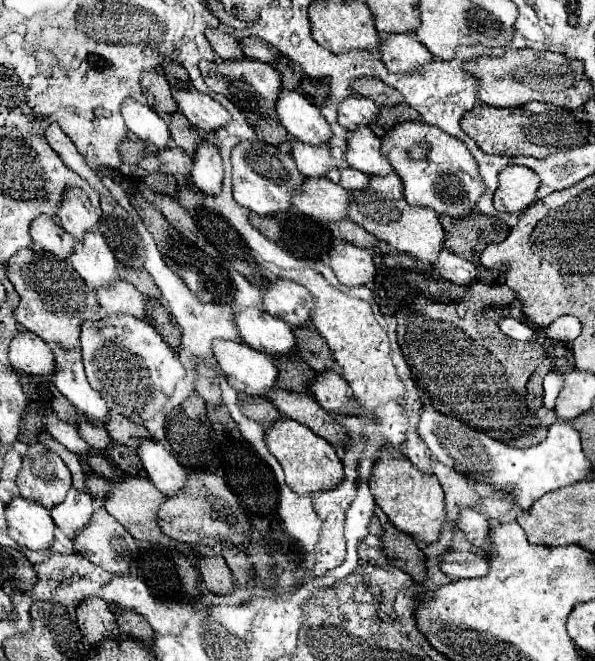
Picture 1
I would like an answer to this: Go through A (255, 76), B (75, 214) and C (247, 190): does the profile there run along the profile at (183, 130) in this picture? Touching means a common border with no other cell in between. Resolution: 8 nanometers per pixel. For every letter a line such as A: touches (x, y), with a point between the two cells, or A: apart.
A: apart
B: apart
C: apart

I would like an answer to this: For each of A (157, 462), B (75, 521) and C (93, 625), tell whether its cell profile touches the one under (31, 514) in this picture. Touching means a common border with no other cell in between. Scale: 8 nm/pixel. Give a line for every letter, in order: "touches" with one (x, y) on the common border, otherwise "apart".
A: apart
B: touches (51, 517)
C: apart

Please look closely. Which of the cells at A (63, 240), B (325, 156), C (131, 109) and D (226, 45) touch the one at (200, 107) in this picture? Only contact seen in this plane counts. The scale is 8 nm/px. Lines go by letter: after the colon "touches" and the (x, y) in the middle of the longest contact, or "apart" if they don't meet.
A: apart
B: apart
C: apart
D: apart

